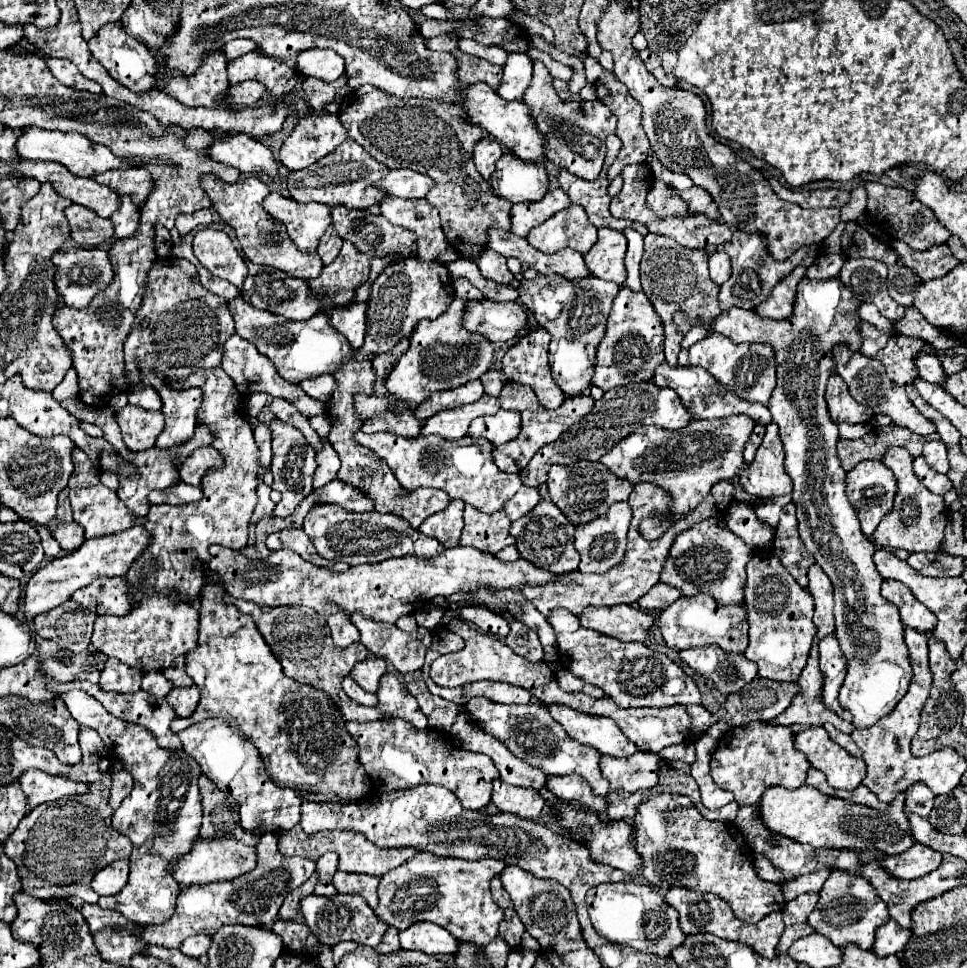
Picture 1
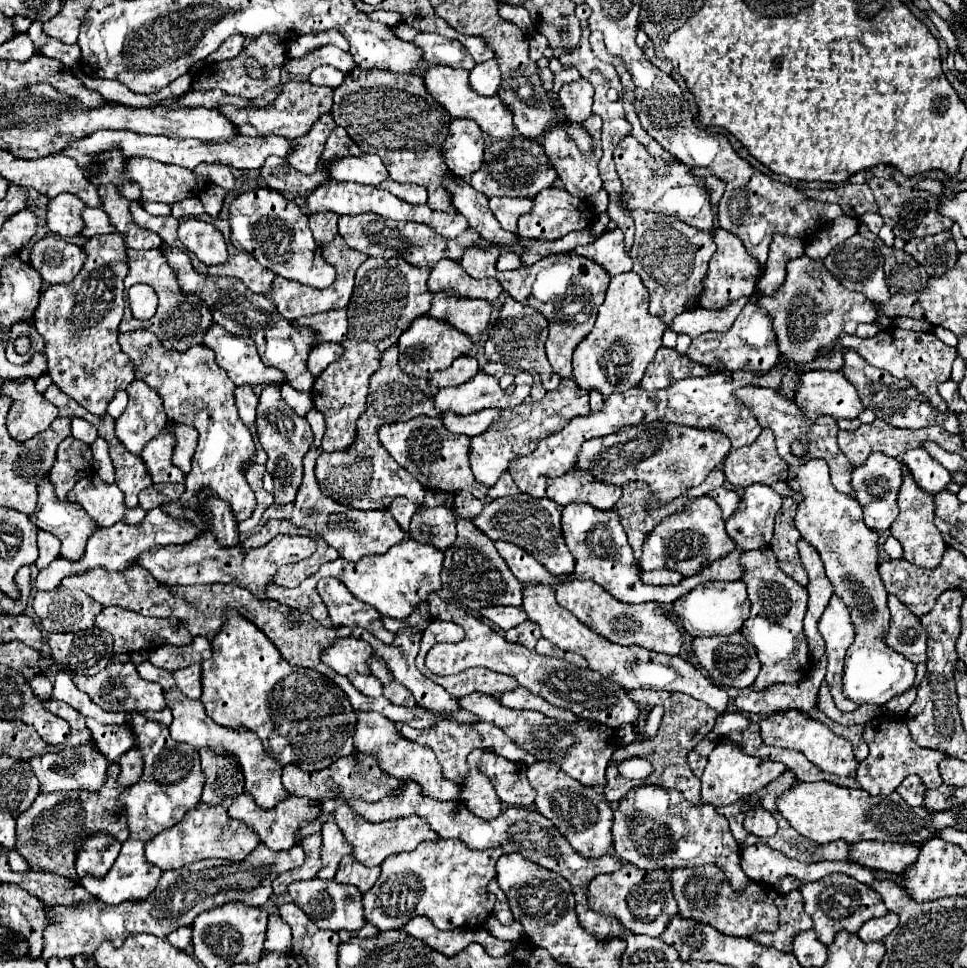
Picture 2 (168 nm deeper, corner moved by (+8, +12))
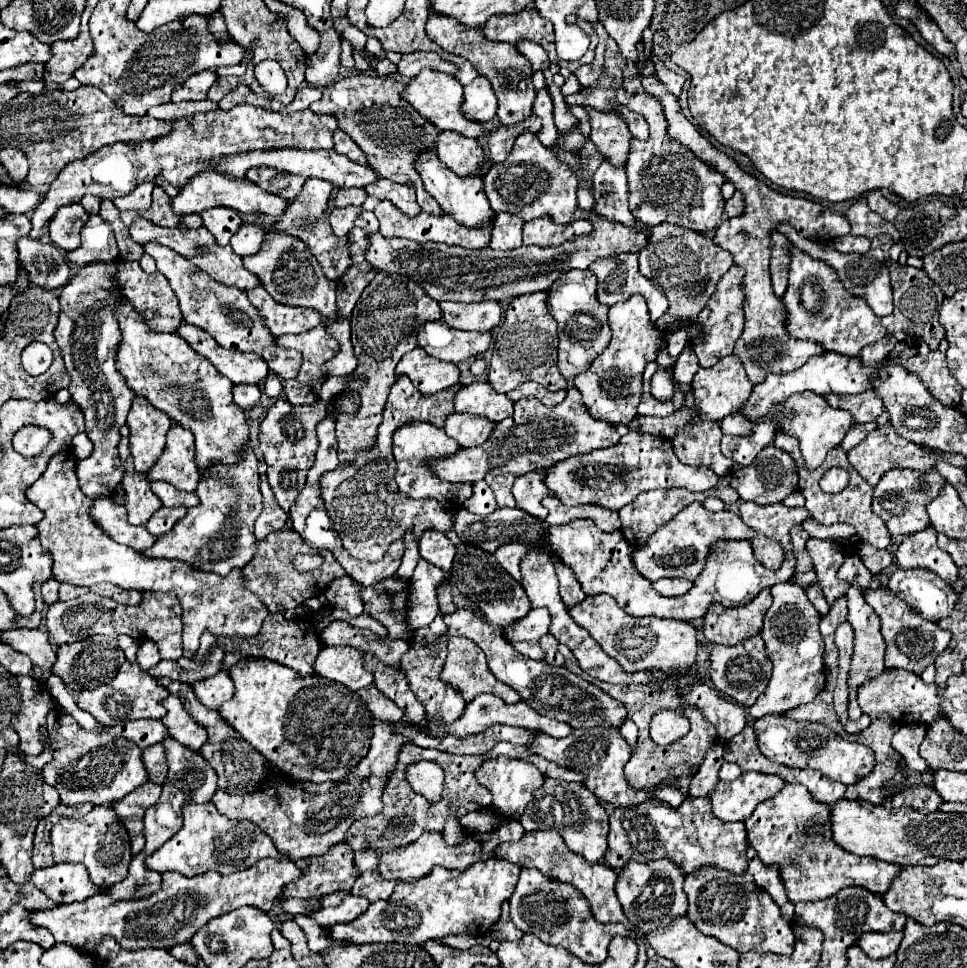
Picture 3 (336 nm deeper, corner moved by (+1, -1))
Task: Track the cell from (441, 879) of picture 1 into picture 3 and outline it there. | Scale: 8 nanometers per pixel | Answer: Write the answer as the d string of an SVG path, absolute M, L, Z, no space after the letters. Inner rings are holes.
M504 859L478 861L464 871L434 867L426 877L398 881L394 893L386 901L376 901L354 923L330 929L334 939L356 945L364 943L410 943L422 945L428 939L444 939L450 935L484 937L500 917L500 905L506 901L518 881L520 867Z

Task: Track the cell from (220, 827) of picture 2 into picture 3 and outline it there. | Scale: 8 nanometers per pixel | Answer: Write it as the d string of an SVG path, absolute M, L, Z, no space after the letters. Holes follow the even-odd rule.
M212 803L186 805L182 809L182 819L182 829L146 859L148 869L154 869L158 873L176 871L184 877L194 877L210 869L220 871L222 875L230 875L252 867L264 857L280 857L272 839L262 833L258 825L250 821L230 821L222 817Z

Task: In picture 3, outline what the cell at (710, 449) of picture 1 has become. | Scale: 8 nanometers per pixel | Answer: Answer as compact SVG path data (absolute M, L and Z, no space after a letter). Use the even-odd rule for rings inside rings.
M630 431L620 437L618 445L614 447L574 455L570 459L564 459L562 463L556 463L548 469L546 485L550 485L550 491L566 505L594 503L618 511L644 491L674 487L682 487L688 491L708 491L716 487L718 479L720 477L708 467L680 463L668 439L656 439Z

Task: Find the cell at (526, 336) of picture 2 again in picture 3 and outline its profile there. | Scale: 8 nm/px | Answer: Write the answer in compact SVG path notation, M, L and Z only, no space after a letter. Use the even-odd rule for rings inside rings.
M546 291L512 299L506 311L506 319L496 331L492 361L488 369L490 385L498 393L508 393L524 381L536 381L544 385L548 391L566 389L566 381L562 379L556 367L556 349L558 349L556 321L548 315Z

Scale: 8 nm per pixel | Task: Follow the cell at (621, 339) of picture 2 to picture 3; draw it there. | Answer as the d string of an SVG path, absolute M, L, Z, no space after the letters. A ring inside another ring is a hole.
M640 293L632 295L628 301L612 305L608 321L612 329L610 345L582 375L578 375L578 379L574 379L574 387L582 393L582 401L594 419L628 425L636 417L636 407L642 397L642 373L650 361L656 361L660 347L666 347L668 343L666 333L652 323L646 301Z

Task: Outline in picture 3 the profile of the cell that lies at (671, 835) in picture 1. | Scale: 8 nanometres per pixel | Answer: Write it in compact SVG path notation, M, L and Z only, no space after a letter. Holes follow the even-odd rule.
M690 797L676 809L660 801L644 801L630 807L618 807L610 815L608 851L604 859L614 869L626 867L628 861L648 863L656 859L670 859L686 875L704 865L744 873L748 867L746 829L744 823L726 823L714 817L710 811L710 799Z

